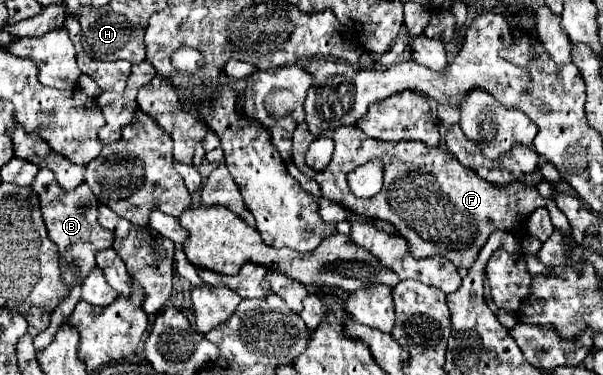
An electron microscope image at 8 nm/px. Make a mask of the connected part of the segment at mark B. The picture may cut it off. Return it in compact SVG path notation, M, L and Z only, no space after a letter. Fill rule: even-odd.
M39 169L37 181L33 181L31 189L39 197L43 221L47 225L49 239L55 241L55 245L57 245L61 265L73 269L75 277L79 281L83 281L91 273L91 269L95 269L95 255L99 251L111 247L111 233L107 233L107 229L103 229L101 225L97 225L97 213L95 213L97 197L93 195L91 187L87 183L79 185L79 189L75 189L71 193L63 193L63 189L59 189L59 185L55 185L55 177L51 177L51 173L47 173L47 169Z

